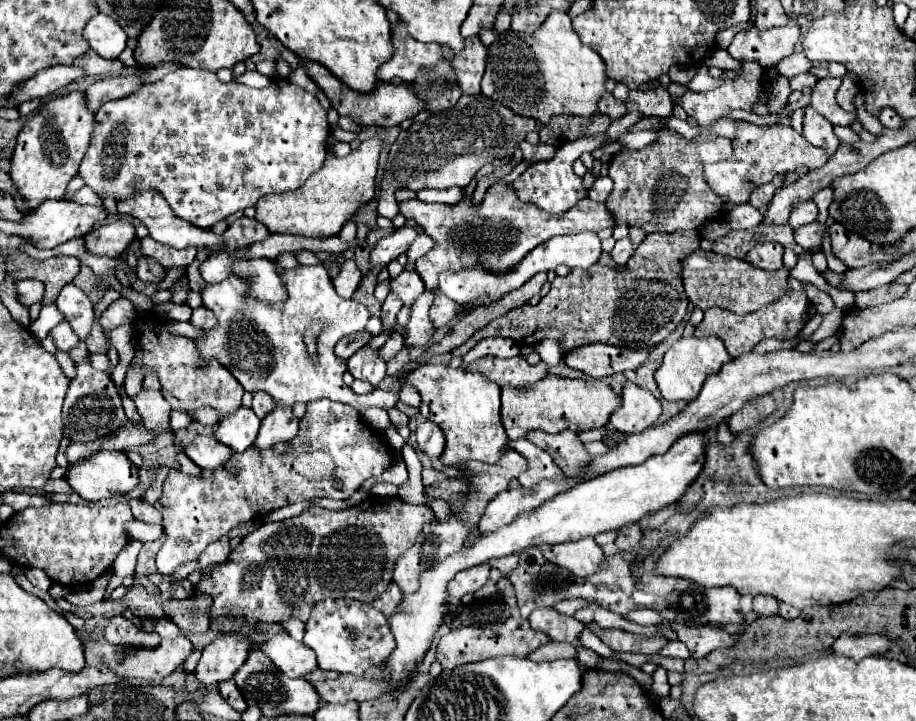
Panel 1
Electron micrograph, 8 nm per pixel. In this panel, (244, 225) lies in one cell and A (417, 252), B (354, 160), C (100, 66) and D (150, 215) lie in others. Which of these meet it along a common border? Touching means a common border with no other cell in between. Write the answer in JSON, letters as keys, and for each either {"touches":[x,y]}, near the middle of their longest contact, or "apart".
{"A":"apart","B":{"touches":[262,224]},"C":"apart","D":{"touches":[226,247]}}

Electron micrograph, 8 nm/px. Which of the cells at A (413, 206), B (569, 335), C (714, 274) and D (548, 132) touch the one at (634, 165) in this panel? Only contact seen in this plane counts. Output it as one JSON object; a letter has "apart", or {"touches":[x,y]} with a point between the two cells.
{"A":{"touches":[609,213]},"B":{"touches":[672,233]},"C":"apart","D":"apart"}

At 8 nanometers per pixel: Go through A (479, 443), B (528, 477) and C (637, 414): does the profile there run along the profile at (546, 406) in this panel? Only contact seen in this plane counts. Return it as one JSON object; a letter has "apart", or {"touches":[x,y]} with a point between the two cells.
{"A":{"touches":[500,416]},"B":{"touches":[517,439]},"C":{"touches":[615,410]}}

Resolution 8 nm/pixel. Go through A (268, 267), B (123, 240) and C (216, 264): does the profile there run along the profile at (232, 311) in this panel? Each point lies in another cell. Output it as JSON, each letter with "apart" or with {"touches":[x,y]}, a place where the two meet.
{"A":{"touches":[259,300]},"B":"apart","C":{"touches":[219,281]}}

